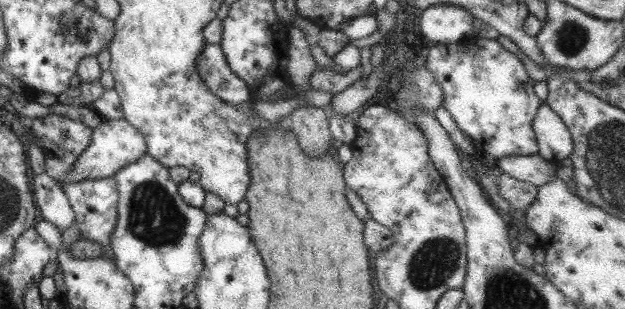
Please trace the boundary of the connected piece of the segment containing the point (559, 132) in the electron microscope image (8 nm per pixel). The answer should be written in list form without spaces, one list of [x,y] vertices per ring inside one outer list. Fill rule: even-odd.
[[[544,101],[538,106],[531,125],[539,147],[537,154],[542,159],[561,162],[570,155],[573,148],[570,132]]]

